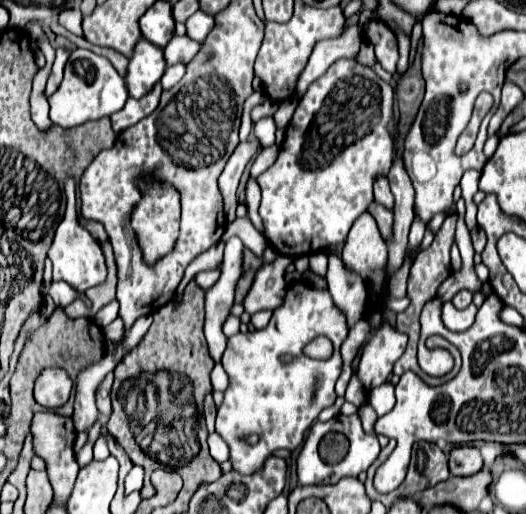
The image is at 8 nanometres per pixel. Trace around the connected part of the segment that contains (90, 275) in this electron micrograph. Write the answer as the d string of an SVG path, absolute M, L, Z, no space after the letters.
M72 178L65 180L65 195L67 199L65 216L55 230L55 238L47 256L53 262L53 280L63 280L77 292L85 292L87 288L105 282L107 264L105 264L101 244L77 220L76 182Z

